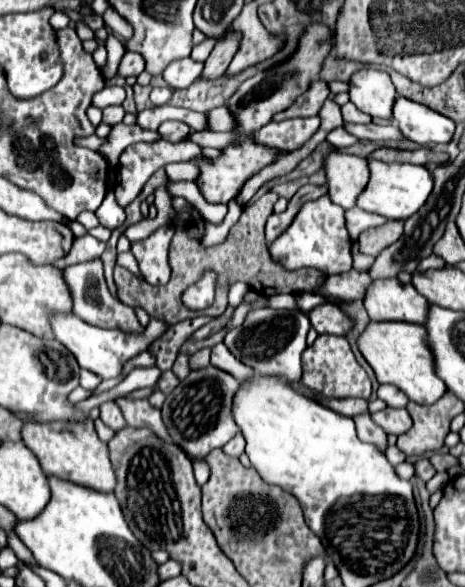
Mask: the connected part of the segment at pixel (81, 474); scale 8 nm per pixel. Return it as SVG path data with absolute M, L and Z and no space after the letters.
M26 420L22 428L22 442L36 454L46 474L52 474L74 484L82 484L100 492L114 490L114 470L108 460L108 448L98 438L92 420L84 422L32 422Z

